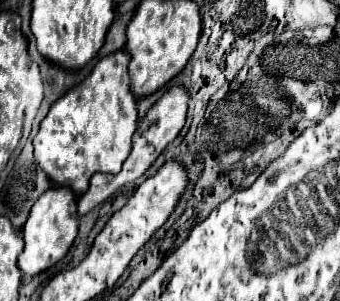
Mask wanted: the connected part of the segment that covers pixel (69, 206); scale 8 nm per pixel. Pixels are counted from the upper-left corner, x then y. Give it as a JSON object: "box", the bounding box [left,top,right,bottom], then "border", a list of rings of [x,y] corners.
{"box":[19,187,77,277],"border":[[[51,187],[35,205],[31,207],[29,219],[23,225],[23,239],[25,239],[25,249],[19,255],[19,269],[27,275],[33,277],[51,265],[55,265],[59,259],[65,257],[69,247],[73,245],[77,237],[77,197],[71,193],[71,189],[65,187]]]}

